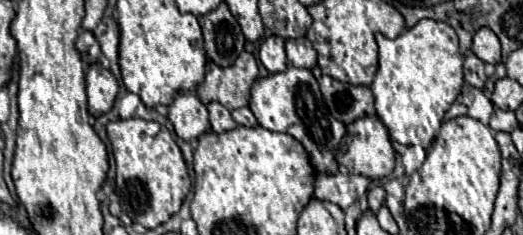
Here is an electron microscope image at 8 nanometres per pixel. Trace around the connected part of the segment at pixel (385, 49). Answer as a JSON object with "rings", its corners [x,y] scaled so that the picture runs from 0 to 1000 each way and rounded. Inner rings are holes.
{"rings":[[[805,85],[755,170],[728,145],[717,162],[725,187],[725,289],[709,383],[721,494],[748,596],[771,621],[801,613],[816,638],[832,596],[851,477],[881,400],[885,238],[878,221],[874,145],[851,94]]]}

